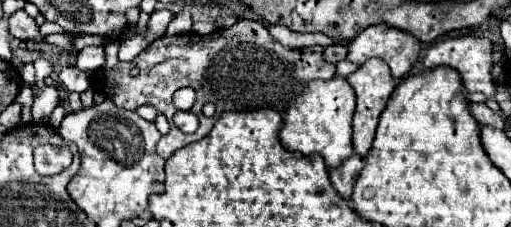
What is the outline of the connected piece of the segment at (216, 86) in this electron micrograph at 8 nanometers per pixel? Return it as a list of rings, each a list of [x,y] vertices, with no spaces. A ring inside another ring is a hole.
[[[240,20],[238,24],[234,24],[232,28],[220,28],[220,30],[216,30],[214,34],[208,34],[208,36],[198,36],[198,34],[180,34],[180,36],[162,36],[162,38],[158,38],[158,40],[154,40],[142,54],[138,54],[138,68],[140,68],[140,74],[138,74],[138,78],[132,78],[130,74],[128,74],[128,70],[130,70],[130,62],[120,62],[116,68],[112,68],[110,72],[106,72],[106,70],[100,70],[100,74],[94,74],[94,76],[100,76],[100,78],[92,78],[92,86],[100,92],[100,94],[104,94],[106,98],[110,98],[118,108],[124,108],[124,110],[136,110],[138,106],[144,106],[144,104],[150,104],[150,106],[154,106],[160,114],[164,114],[166,118],[168,118],[168,122],[170,122],[170,140],[160,140],[160,144],[158,144],[158,154],[166,160],[166,158],[170,158],[176,150],[180,150],[180,148],[184,148],[184,146],[188,146],[188,144],[192,144],[192,142],[196,142],[196,140],[200,140],[200,138],[204,138],[210,130],[212,130],[212,126],[214,126],[214,122],[220,118],[220,114],[222,112],[226,112],[226,110],[260,110],[260,108],[272,108],[272,110],[276,110],[276,112],[286,112],[286,108],[288,108],[288,104],[294,100],[294,96],[298,96],[300,92],[302,92],[302,88],[310,82],[310,80],[314,80],[314,78],[322,78],[322,80],[330,80],[332,76],[336,76],[336,66],[334,64],[330,64],[330,62],[326,62],[324,60],[324,56],[322,56],[322,52],[324,52],[324,48],[322,46],[308,46],[308,48],[286,48],[286,46],[282,46],[280,42],[276,42],[272,36],[270,36],[270,32],[266,30],[266,26],[262,24],[262,22],[256,22],[256,20]],[[184,86],[190,86],[190,88],[194,88],[196,90],[196,104],[198,104],[198,118],[200,118],[200,128],[194,132],[194,134],[184,134],[180,128],[176,128],[174,126],[174,122],[172,122],[172,116],[174,116],[174,112],[176,112],[176,108],[172,108],[172,94],[178,90],[178,88],[184,88]],[[206,102],[212,102],[214,106],[216,106],[216,114],[212,116],[212,118],[206,118],[204,114],[202,114],[202,106],[206,104]]]

